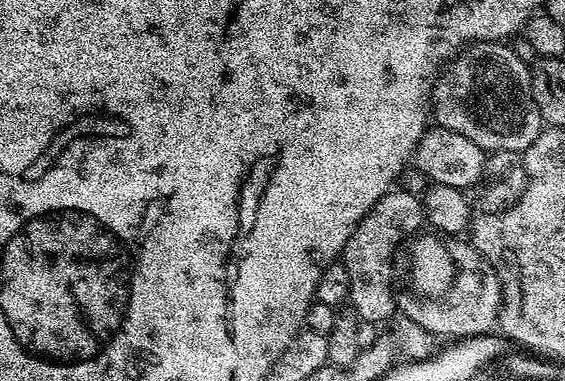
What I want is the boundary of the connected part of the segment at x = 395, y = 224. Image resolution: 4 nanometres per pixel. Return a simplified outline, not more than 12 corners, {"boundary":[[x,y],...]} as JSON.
{"boundary":[[383,195],[342,248],[364,323],[395,314],[394,256],[424,225],[424,201]]}

